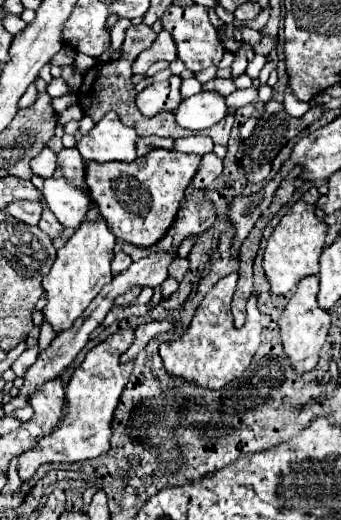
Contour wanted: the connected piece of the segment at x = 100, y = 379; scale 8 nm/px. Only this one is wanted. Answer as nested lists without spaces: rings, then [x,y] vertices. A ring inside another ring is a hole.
[[[152,321],[152,323],[142,323],[138,325],[136,331],[124,331],[124,333],[114,333],[106,341],[98,343],[84,359],[84,363],[74,371],[70,383],[66,385],[66,397],[64,397],[64,415],[54,427],[52,435],[42,437],[30,451],[20,455],[18,459],[18,475],[26,483],[32,479],[34,471],[45,463],[54,461],[88,461],[94,459],[102,453],[108,453],[110,449],[110,437],[112,437],[112,421],[114,421],[114,411],[118,407],[120,395],[130,379],[132,365],[120,363],[120,355],[130,347],[130,361],[136,359],[136,355],[158,335],[164,335],[172,329],[170,321]]]

